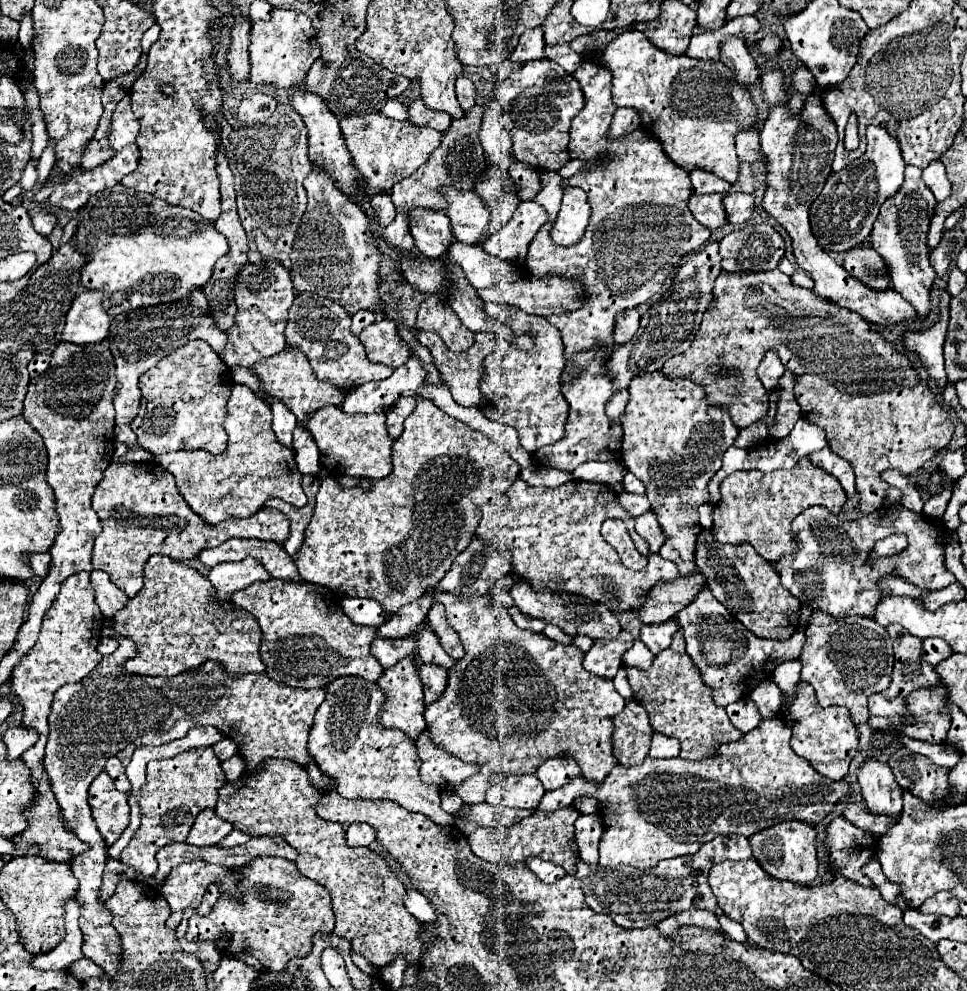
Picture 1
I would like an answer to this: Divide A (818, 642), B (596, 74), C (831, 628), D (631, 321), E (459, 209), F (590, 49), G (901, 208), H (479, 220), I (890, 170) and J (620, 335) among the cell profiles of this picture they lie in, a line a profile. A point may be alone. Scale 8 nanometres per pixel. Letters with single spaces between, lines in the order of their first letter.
A C
B
D J
E H
F
G
I

